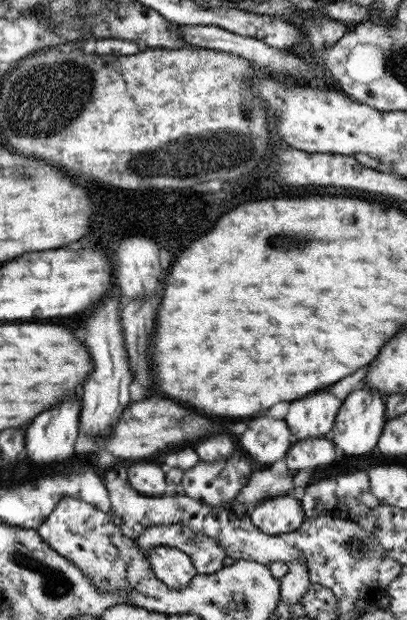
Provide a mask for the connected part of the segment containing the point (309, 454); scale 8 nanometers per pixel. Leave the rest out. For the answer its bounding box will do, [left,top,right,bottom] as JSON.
[285,436,338,472]

